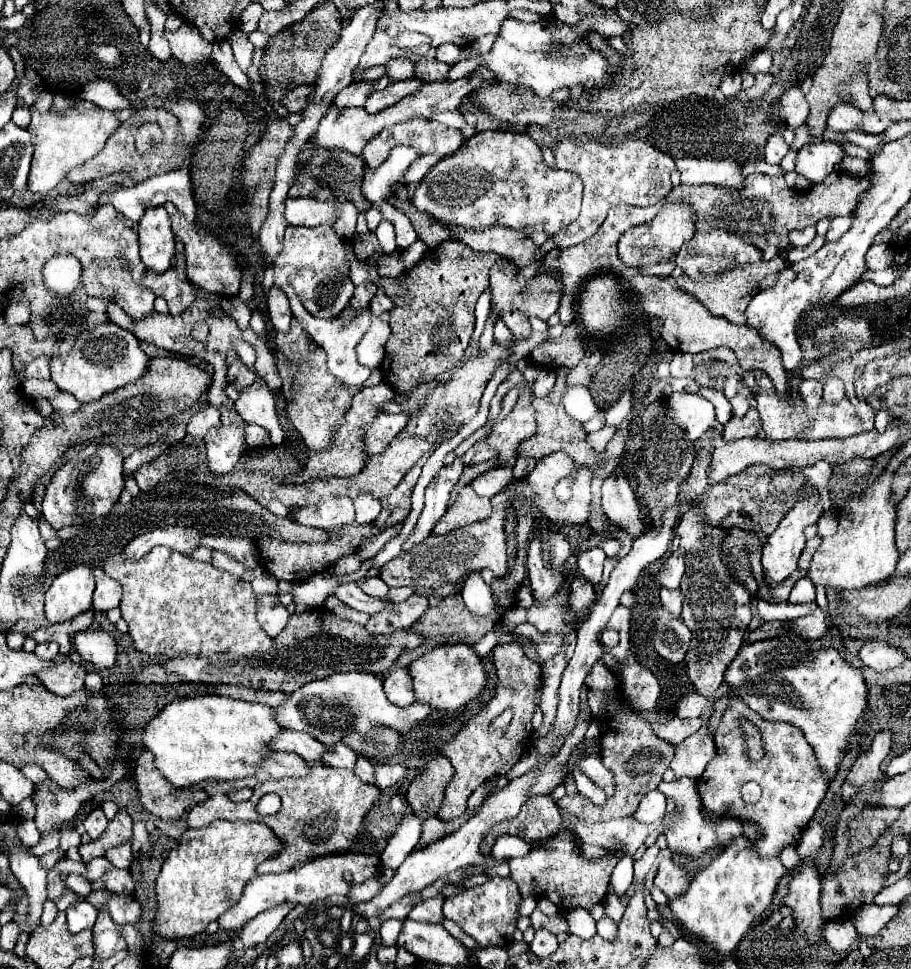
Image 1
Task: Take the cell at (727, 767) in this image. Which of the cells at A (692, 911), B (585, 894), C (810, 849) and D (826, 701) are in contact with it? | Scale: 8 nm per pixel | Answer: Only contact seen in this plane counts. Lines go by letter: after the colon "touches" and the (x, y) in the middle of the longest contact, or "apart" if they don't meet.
A: touches (760, 853)
B: apart
C: touches (802, 832)
D: touches (787, 723)

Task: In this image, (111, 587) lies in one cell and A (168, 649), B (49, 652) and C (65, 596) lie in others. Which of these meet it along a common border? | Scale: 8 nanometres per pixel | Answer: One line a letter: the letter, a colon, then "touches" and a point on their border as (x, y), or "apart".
A: touches (116, 580)
B: apart
C: touches (94, 588)

